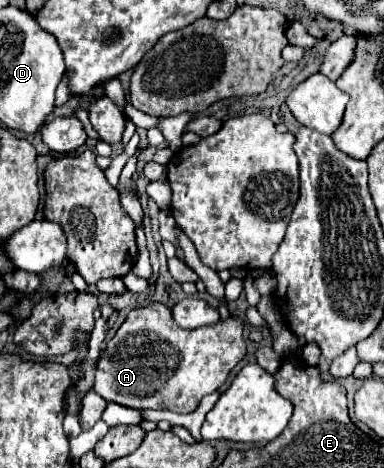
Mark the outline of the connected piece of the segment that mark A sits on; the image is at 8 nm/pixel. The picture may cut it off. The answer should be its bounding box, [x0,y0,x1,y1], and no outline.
[95,303,245,413]

